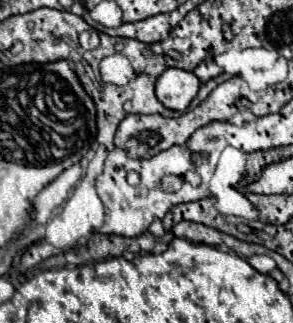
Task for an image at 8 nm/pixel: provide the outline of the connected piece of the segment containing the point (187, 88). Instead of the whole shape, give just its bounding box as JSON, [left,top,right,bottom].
[155,68,201,112]

